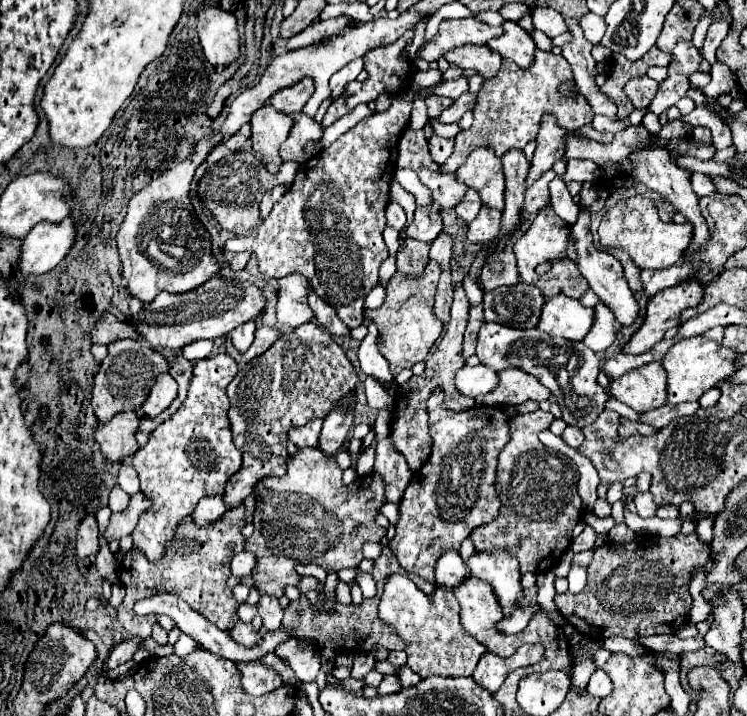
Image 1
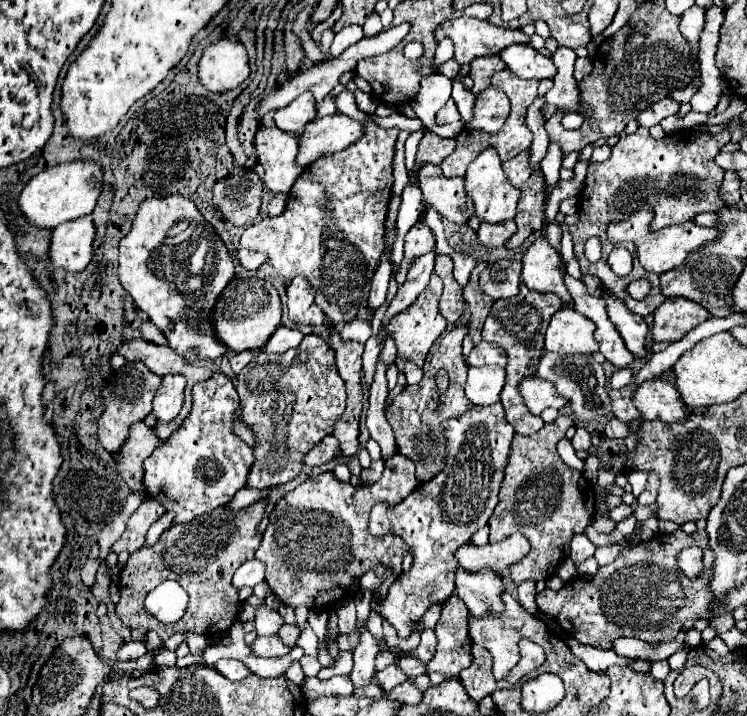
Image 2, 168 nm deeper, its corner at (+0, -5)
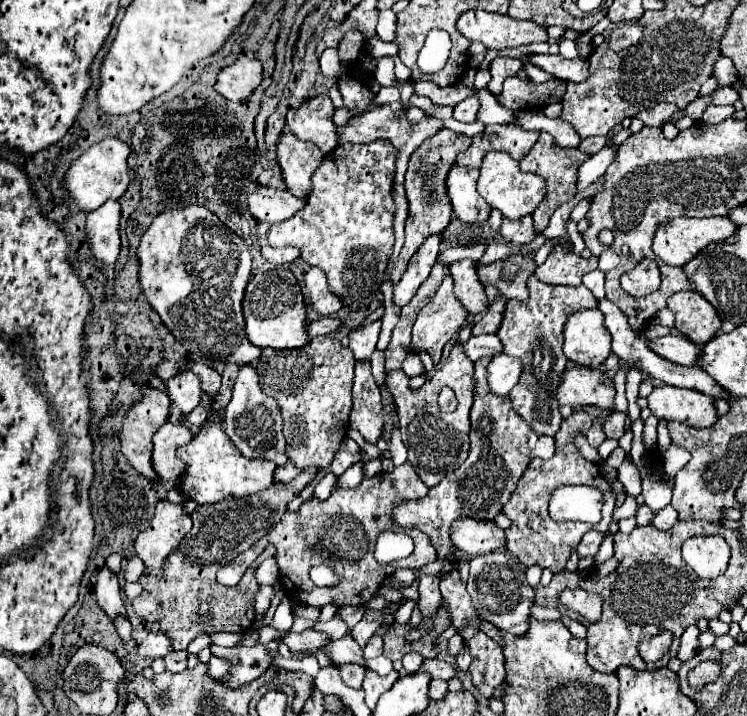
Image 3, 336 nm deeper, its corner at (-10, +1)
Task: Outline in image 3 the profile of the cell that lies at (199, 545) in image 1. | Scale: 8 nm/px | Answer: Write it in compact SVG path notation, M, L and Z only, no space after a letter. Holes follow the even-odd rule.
M302 470L292 482L272 484L270 488L248 498L226 498L216 506L198 506L190 516L192 530L184 536L180 546L168 554L164 566L158 570L146 568L138 578L144 590L140 596L130 600L134 612L148 622L158 620L162 624L162 632L172 640L172 650L186 650L200 632L246 632L256 618L256 564L244 572L240 584L234 588L218 584L216 570L266 536L284 516L286 504L298 496L298 492L316 476L316 472L318 470ZM202 602L210 606L208 616L198 612Z

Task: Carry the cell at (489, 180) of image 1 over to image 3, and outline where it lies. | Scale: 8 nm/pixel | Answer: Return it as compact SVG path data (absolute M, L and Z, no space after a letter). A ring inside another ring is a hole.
M488 152L484 156L480 178L478 178L478 192L480 196L496 210L502 212L502 216L510 220L518 220L526 214L532 214L536 206L542 202L546 194L546 182L536 174L524 174L518 168L518 162L512 160L506 152Z

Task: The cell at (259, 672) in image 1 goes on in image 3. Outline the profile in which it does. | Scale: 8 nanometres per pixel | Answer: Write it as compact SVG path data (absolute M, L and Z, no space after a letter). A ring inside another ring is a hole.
M212 656L210 662L208 662L208 674L216 680L222 680L222 678L228 678L230 676L230 662L226 662L224 658L220 656Z

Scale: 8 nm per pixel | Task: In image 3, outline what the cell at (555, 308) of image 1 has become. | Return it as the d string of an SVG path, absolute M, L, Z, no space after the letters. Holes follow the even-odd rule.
M580 310L568 316L566 324L564 324L564 354L566 358L570 358L572 362L580 364L580 366L598 366L602 364L608 354L610 354L610 338L608 338L608 330L604 330L604 318L600 314L600 310Z

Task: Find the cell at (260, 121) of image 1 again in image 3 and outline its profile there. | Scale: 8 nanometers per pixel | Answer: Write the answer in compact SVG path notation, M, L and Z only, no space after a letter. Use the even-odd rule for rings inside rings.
M292 132L280 134L276 152L288 190L298 198L306 198L308 190L312 188L310 176L324 158L322 152L316 144L298 140Z

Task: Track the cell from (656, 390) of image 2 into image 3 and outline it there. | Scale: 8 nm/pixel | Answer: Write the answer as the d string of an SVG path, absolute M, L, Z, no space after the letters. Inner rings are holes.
M656 386L648 396L648 408L658 420L678 420L694 428L708 428L716 422L718 414L714 398L688 388L678 386Z

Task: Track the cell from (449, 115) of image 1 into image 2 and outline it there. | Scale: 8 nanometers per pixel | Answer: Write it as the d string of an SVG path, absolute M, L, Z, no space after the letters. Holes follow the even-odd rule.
M486 88L482 94L476 96L474 106L474 120L466 124L466 128L478 128L486 132L498 132L506 122L510 112L508 96L500 88Z

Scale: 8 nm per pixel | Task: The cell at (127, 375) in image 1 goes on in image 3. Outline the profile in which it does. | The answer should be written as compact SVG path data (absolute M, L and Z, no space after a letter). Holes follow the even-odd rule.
M146 384L140 388L142 398L138 402L134 402L130 406L130 410L124 416L122 422L122 430L120 430L120 444L122 444L122 454L126 456L126 460L146 478L156 478L156 474L152 474L152 464L150 464L150 456L152 456L152 434L168 420L168 408L170 408L170 400L164 388L160 386L152 386Z

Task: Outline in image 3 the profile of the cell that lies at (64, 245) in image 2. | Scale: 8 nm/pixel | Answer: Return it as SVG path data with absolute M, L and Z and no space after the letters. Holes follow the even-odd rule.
M104 202L86 216L86 242L90 254L104 264L114 264L120 254L120 204Z

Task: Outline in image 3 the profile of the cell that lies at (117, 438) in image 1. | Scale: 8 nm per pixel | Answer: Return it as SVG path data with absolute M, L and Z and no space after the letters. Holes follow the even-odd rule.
M166 422L158 428L154 434L154 456L152 466L158 474L160 482L156 484L158 490L172 490L174 480L180 476L180 470L184 470L184 462L176 458L176 448L182 444L188 444L192 440L192 432L184 424L172 424Z

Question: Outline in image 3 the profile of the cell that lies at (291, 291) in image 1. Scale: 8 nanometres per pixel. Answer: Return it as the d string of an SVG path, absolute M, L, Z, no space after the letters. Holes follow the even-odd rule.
M310 268L304 274L304 282L306 282L310 308L316 310L320 316L332 316L342 308L340 298L330 294L326 276L324 276L324 272L320 268Z

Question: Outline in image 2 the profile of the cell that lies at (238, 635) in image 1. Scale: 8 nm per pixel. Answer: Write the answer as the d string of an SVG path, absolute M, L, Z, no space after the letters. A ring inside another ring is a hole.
M258 636L252 642L252 650L256 656L280 658L280 656L286 656L292 648L286 648L278 636Z

